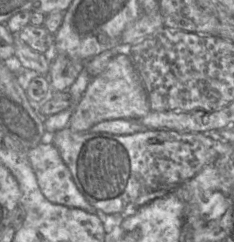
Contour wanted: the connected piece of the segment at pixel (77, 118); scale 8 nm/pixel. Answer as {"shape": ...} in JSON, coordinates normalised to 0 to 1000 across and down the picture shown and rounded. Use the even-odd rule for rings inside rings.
{"shape":[[[530,202],[470,248],[432,306],[389,326],[299,483],[291,529],[321,545],[372,545],[423,504],[487,492],[598,492],[641,459],[615,355]]]}

